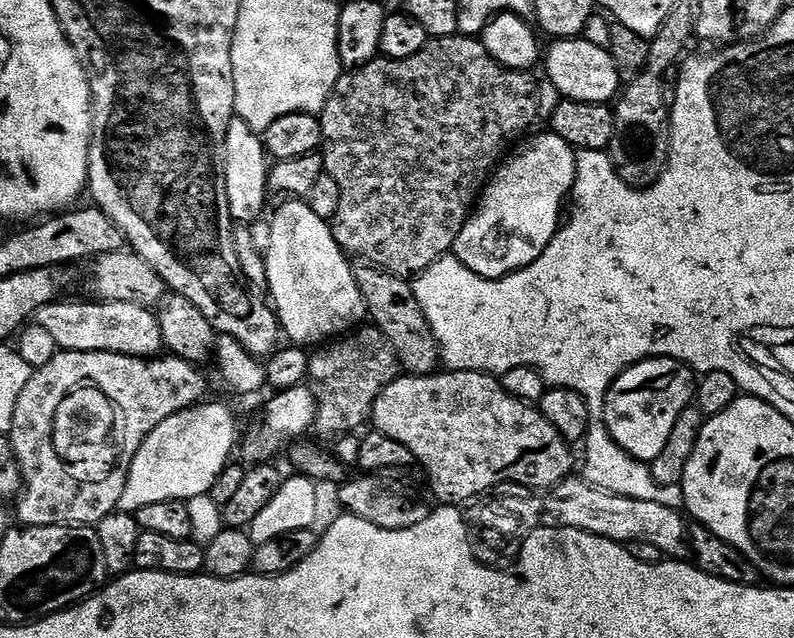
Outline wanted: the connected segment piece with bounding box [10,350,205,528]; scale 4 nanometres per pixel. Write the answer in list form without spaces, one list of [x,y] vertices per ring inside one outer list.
[[[63,350],[57,351],[55,358],[46,362],[46,366],[35,369],[26,390],[22,390],[22,394],[18,394],[18,406],[14,406],[14,422],[10,433],[12,449],[20,464],[20,472],[24,476],[24,487],[14,504],[16,507],[16,512],[14,508],[15,519],[17,516],[20,519],[17,521],[29,528],[62,526],[63,524],[95,526],[102,518],[106,518],[106,514],[117,511],[117,507],[112,505],[112,500],[116,500],[116,496],[112,496],[112,492],[116,492],[116,488],[112,488],[112,484],[84,484],[84,488],[76,488],[76,480],[72,480],[72,476],[68,476],[68,472],[61,472],[56,467],[50,466],[50,462],[54,458],[52,435],[58,406],[61,406],[63,400],[76,388],[91,385],[122,410],[127,429],[132,429],[138,436],[145,436],[154,430],[154,426],[166,422],[166,418],[170,418],[175,412],[193,407],[205,399],[202,389],[184,388],[184,371],[186,371],[184,361],[171,354],[145,358],[113,352],[66,352]]]

